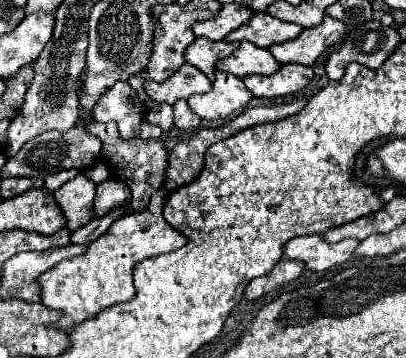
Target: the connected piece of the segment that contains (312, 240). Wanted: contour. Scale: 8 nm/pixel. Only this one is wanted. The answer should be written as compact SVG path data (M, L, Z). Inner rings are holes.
M319 234L291 238L283 246L283 256L291 260L301 260L309 270L329 270L337 264L343 264L351 258L359 240L343 240L337 244L329 244L321 240Z

